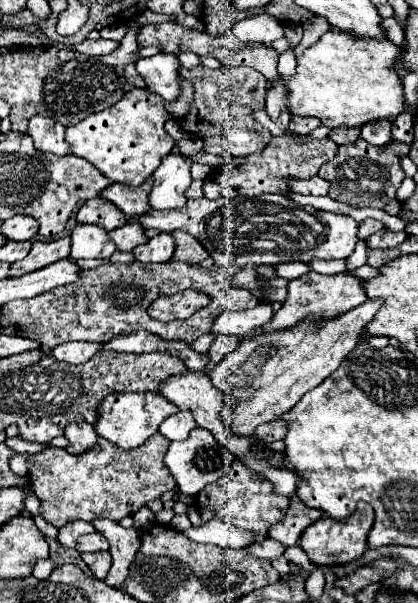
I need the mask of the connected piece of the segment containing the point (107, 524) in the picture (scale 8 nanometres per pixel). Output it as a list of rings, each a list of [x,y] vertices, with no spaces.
[[[96,519],[94,527],[110,543],[112,569],[108,573],[108,579],[104,581],[112,587],[120,587],[130,577],[130,567],[134,563],[136,553],[140,551],[140,543],[142,543],[140,531],[124,529],[116,521],[110,521],[110,519]]]

